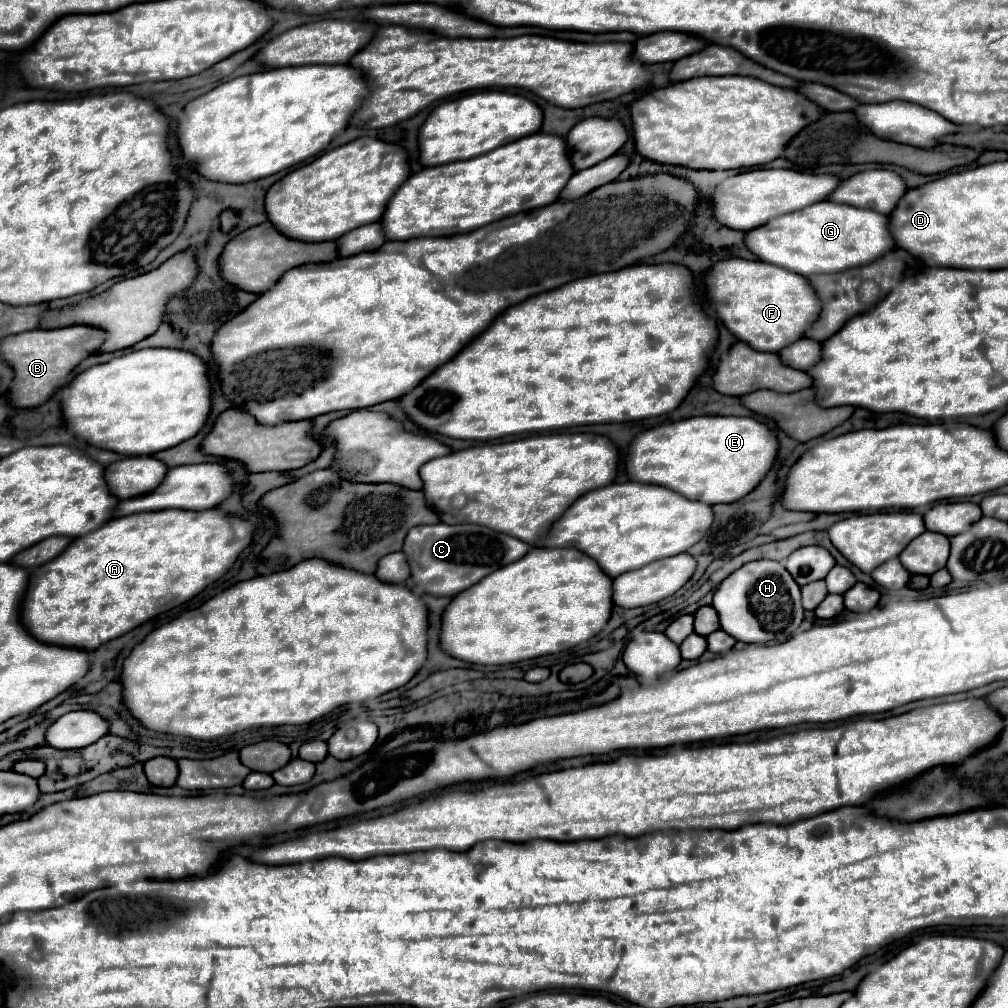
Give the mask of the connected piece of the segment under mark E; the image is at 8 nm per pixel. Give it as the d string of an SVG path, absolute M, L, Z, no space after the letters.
M697 416L637 434L629 444L625 470L631 482L657 484L689 500L721 504L749 494L773 466L777 448L775 434L753 418Z

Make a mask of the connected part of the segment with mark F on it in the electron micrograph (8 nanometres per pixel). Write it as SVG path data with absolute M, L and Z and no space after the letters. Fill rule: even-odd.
M721 260L705 272L703 282L707 298L715 306L725 328L759 352L779 352L787 344L799 340L821 310L813 288L809 288L803 276L759 260Z

